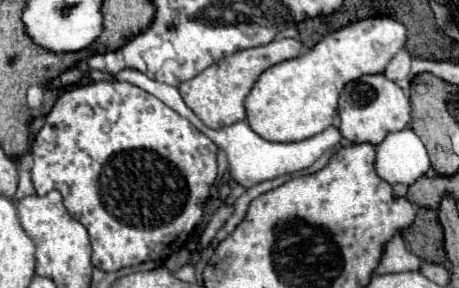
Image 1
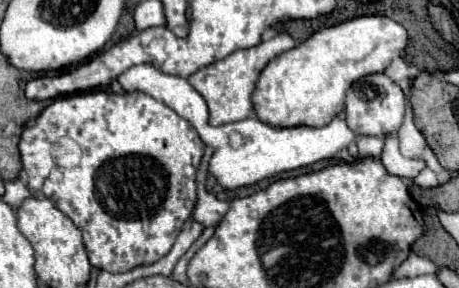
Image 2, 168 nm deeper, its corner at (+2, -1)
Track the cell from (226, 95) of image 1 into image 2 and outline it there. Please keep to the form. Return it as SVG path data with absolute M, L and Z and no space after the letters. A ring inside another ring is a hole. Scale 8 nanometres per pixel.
M277 33L275 37L261 41L255 47L249 49L239 49L233 51L231 55L227 55L225 59L211 63L203 69L199 69L197 73L193 73L189 77L189 83L205 97L207 107L209 107L209 123L211 125L223 125L223 123L233 123L233 121L241 121L253 115L253 89L255 83L259 79L259 73L263 71L263 67L277 55L289 51L295 47L295 41L289 33Z

